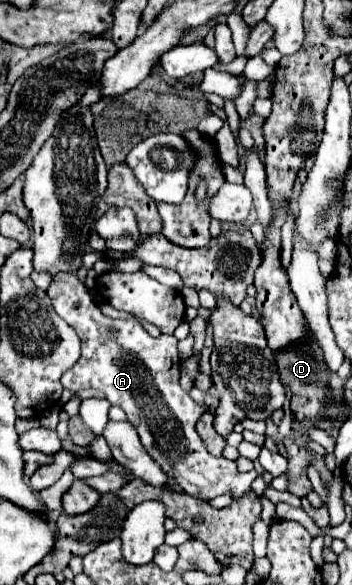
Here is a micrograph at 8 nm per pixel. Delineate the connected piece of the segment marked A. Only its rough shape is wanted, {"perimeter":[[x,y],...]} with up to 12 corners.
{"perimeter":[[75,273],[47,295],[81,339],[61,377],[127,413],[187,495],[251,489],[213,457],[173,335],[103,315]]}

